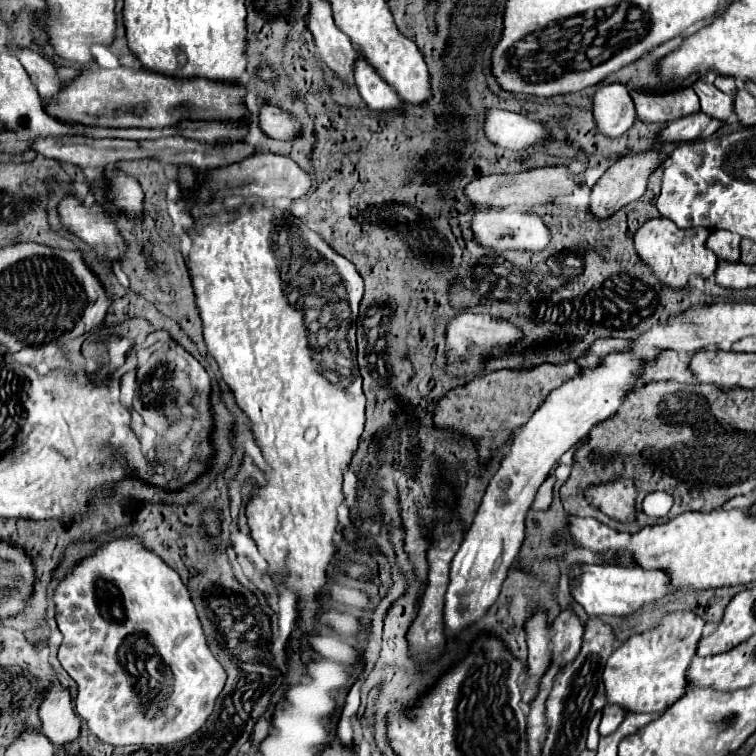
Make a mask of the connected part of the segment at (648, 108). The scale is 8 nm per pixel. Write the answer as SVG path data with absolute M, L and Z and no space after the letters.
M645 88L631 90L637 118L643 122L669 122L699 110L699 98L691 88L679 88L667 94L655 94Z

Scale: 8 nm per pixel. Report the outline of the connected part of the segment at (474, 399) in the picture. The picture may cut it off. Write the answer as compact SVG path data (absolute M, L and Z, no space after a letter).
M565 362L565 366L541 364L531 370L497 370L487 374L485 378L479 376L467 386L459 386L449 390L435 408L435 424L449 426L459 434L475 438L479 444L481 462L487 462L491 450L499 448L503 442L511 438L511 432L521 428L541 406L547 394L577 374L579 366L575 362Z

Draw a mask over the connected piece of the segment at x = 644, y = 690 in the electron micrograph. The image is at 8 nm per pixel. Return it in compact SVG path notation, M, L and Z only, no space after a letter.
M673 612L663 618L659 628L631 636L609 658L603 682L607 688L607 700L625 706L632 713L651 713L665 710L675 704L687 690L687 668L697 652L705 620L693 612Z

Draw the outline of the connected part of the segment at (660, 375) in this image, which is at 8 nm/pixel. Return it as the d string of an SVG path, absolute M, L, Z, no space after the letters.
M669 352L669 354L661 354L661 358L645 368L645 374L643 374L643 382L659 382L659 380L673 380L673 382L687 382L691 380L693 372L689 370L689 364L683 362L683 360L677 360L677 354Z

